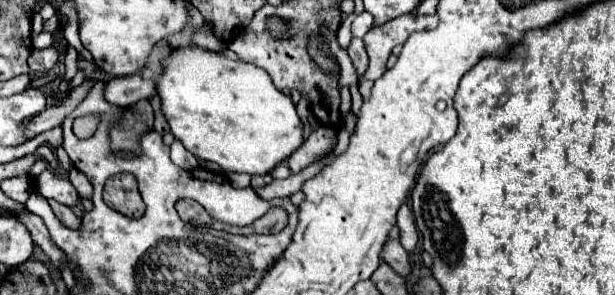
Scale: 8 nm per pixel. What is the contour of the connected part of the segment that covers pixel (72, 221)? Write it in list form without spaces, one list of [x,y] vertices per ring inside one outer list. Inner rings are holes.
[[[50,202],[50,206],[52,206],[52,210],[54,210],[54,214],[62,220],[62,224],[66,226],[66,228],[70,228],[70,230],[78,230],[80,228],[80,224],[82,224],[82,220],[68,208],[68,206],[64,206],[64,204],[58,204],[58,202]]]

